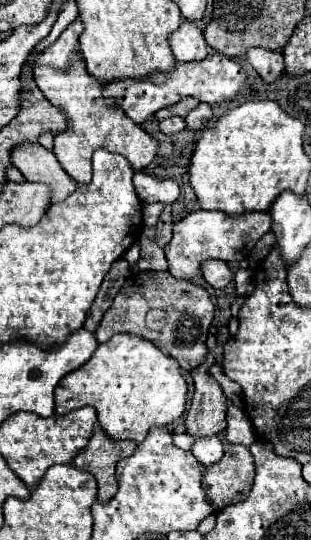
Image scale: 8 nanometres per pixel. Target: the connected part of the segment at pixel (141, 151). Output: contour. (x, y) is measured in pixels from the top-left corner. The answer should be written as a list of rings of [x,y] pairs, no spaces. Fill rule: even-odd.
[[[80,52],[70,56],[70,68],[50,68],[50,66],[34,66],[34,80],[42,94],[48,98],[52,106],[56,106],[66,116],[66,130],[54,136],[54,154],[62,168],[80,184],[88,184],[92,176],[92,154],[98,148],[122,154],[134,170],[148,166],[156,152],[158,142],[148,136],[138,124],[134,124],[118,104],[106,104],[102,82],[86,72],[86,62]]]

